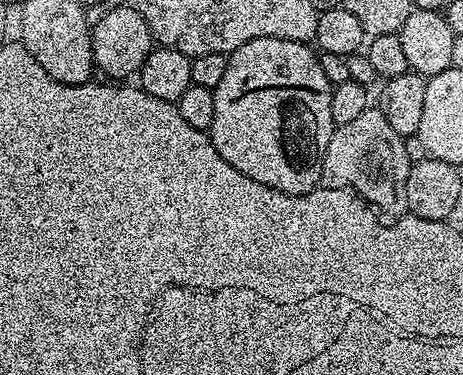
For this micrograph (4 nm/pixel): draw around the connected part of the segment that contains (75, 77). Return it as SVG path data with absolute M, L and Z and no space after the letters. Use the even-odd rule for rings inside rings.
M22 17L22 33L20 44L35 59L35 63L39 63L39 67L43 67L43 71L47 71L47 75L51 75L51 79L55 79L64 85L88 85L92 73L95 73L93 63L93 52L91 51L91 21L86 17Z

